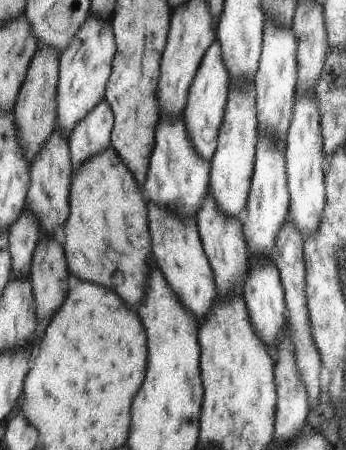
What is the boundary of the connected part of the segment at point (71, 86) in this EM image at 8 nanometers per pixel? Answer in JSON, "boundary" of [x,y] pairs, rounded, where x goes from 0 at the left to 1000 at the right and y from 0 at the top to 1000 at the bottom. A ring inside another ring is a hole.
{"boundary":[[[251,36],[234,67],[217,78],[217,87],[188,116],[176,120],[168,167],[168,267],[165,289],[182,293],[182,302],[199,307],[199,298],[234,273],[306,213],[306,193],[315,191],[318,167],[327,164],[329,124],[341,116],[338,89],[321,40],[298,36]]]}

